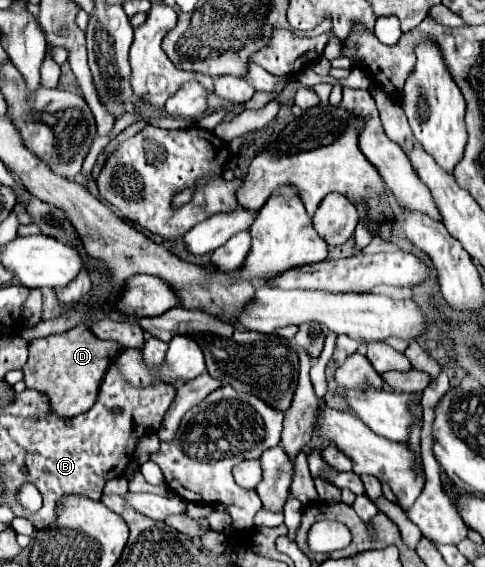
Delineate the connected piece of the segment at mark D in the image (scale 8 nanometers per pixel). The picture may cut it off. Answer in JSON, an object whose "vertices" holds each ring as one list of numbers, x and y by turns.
{"vertices":[[76,325,60,335,48,335,30,343,28,363,22,367,24,383,28,389,36,389,48,395,52,411,60,417,74,417,86,413,98,397,104,373,112,365,120,351,116,341,100,341,84,325]]}

